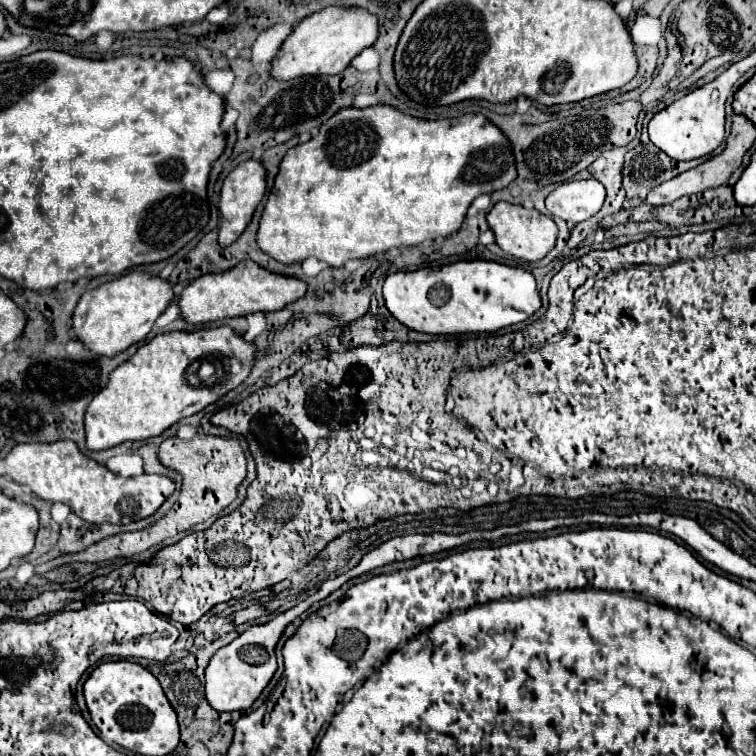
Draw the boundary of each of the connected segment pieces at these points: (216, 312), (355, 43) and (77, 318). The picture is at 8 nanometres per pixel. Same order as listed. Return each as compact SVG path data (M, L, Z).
M242 261L234 269L228 269L224 273L210 273L204 277L198 277L190 281L184 291L178 297L180 317L190 325L202 325L210 321L222 321L230 317L244 317L250 313L268 313L282 309L284 305L296 301L304 295L306 285L300 279L280 277L274 273L268 273L266 269L260 269L254 261Z
M322 9L292 29L272 59L270 77L276 81L292 81L302 75L336 75L344 71L358 53L372 47L374 41L376 17L372 17L372 13L364 13L364 9Z
M132 271L86 291L72 313L72 331L92 353L112 357L142 341L172 299L174 291L168 281L162 281L152 273Z

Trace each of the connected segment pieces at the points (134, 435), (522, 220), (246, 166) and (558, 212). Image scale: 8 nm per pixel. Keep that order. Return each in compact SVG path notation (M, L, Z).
M226 325L152 337L110 373L106 387L90 401L84 415L86 447L90 451L102 451L124 441L162 435L182 417L202 411L230 389L238 387L250 375L252 361L252 343L242 341L242 337Z
M500 201L492 207L492 211L486 215L486 219L488 219L490 229L494 231L498 247L502 251L506 251L508 255L514 255L518 259L540 261L556 245L556 237L558 237L556 223L536 209L526 209L526 207L520 207L520 205Z
M260 159L244 161L226 175L224 185L220 189L220 215L222 215L222 221L218 225L218 245L220 247L232 245L240 237L240 233L246 229L248 221L252 219L256 205L264 197L264 191L266 191L266 169Z
M596 179L570 181L546 197L546 209L564 221L580 223L598 213L604 197L606 189Z

